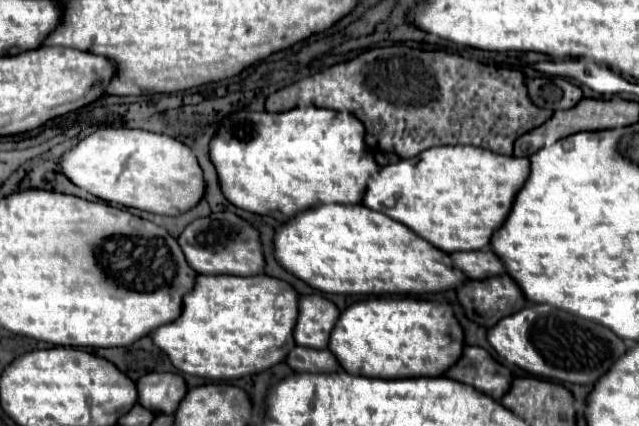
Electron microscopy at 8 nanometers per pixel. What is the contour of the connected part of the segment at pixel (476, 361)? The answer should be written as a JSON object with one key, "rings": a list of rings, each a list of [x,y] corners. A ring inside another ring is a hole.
{"rings":[[[465,347],[457,363],[453,363],[445,377],[461,381],[465,385],[475,387],[477,391],[499,401],[511,383],[511,373],[501,363],[497,363],[485,349],[481,347]]]}

